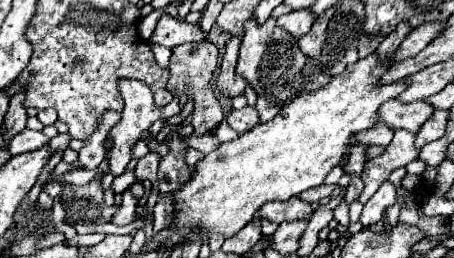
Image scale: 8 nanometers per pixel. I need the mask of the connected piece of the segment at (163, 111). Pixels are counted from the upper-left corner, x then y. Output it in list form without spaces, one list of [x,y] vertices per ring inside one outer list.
[[[121,80],[119,82],[119,92],[123,96],[123,100],[125,100],[125,110],[123,110],[123,120],[119,122],[119,126],[115,126],[111,130],[111,138],[113,138],[113,148],[109,150],[111,152],[111,158],[109,158],[111,174],[125,172],[127,164],[131,162],[131,148],[135,146],[135,142],[139,142],[143,138],[143,134],[151,128],[153,122],[163,120],[163,118],[171,118],[171,116],[181,112],[177,98],[173,102],[169,102],[167,106],[163,106],[163,108],[155,108],[151,90],[143,82],[139,82],[139,80]]]

